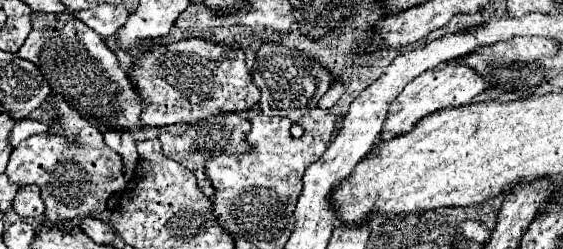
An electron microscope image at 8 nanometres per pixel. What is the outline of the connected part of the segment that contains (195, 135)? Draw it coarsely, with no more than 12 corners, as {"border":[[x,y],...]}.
{"border":[[212,115],[182,135],[162,133],[166,157],[188,167],[206,197],[212,153],[246,153],[250,121]]}

